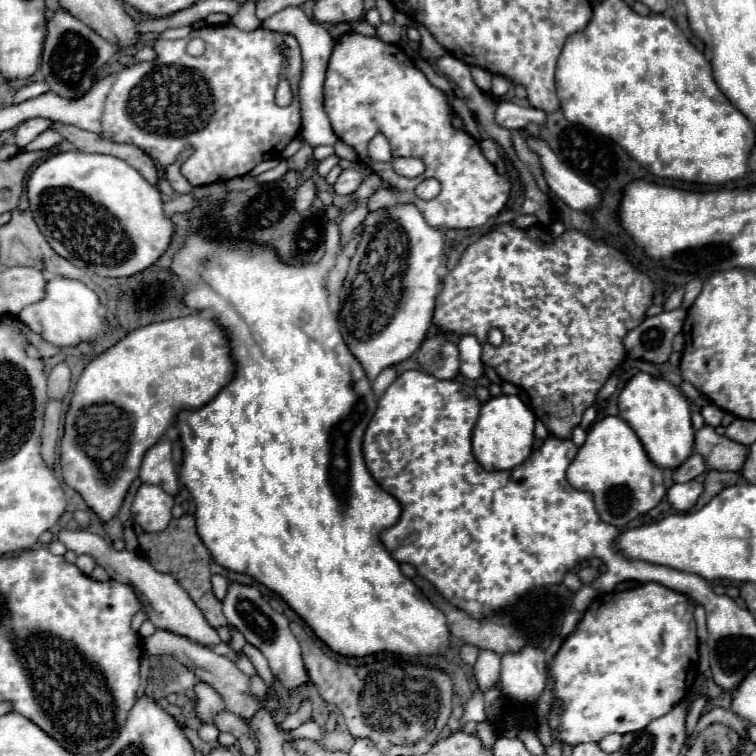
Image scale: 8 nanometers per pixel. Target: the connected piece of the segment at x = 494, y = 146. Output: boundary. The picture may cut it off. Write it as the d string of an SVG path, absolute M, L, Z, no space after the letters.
M482 139L482 141L480 141L480 147L482 147L482 153L484 153L484 157L486 157L488 161L492 161L492 163L498 161L500 149L498 149L498 143L496 143L496 141L492 141L492 139Z

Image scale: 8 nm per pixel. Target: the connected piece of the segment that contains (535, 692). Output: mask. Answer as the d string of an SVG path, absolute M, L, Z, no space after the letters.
M524 647L518 653L502 655L500 683L506 699L522 705L534 705L546 687L544 651Z

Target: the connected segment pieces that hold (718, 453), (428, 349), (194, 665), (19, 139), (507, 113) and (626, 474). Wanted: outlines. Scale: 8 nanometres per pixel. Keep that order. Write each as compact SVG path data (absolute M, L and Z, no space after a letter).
M710 425L696 431L694 451L702 453L706 457L708 469L716 471L740 471L744 467L744 459L748 459L746 445L718 435Z
M444 335L430 337L422 343L418 351L418 361L436 379L452 381L460 373L458 347Z
M156 629L154 635L146 637L144 639L144 653L146 655L172 655L176 657L182 665L186 665L190 671L196 673L198 679L210 683L222 697L224 697L224 703L226 703L226 711L238 715L238 717L244 717L244 719L250 719L256 711L258 711L258 701L250 695L248 691L248 675L244 675L236 665L234 661L230 661L228 657L220 657L220 655L214 655L212 651L208 651L208 647L200 645L200 643L194 643L190 641L188 637L182 637L182 635L176 635L172 631L164 631L164 629Z
M28 119L16 127L16 147L24 149L30 141L34 141L40 133L48 131L54 123L50 119Z
M512 101L498 103L496 109L496 123L506 129L524 129L528 123L544 125L548 121L548 115L536 107L524 107Z
M604 417L590 427L586 443L580 447L566 475L574 489L592 493L600 519L618 529L654 509L666 495L662 469L648 459L640 439L620 417Z

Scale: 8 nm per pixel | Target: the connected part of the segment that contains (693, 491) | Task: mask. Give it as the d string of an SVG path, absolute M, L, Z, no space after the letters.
M696 479L688 481L688 483L676 483L668 489L668 501L674 509L688 511L696 505L702 491L704 491L704 483L696 481Z

